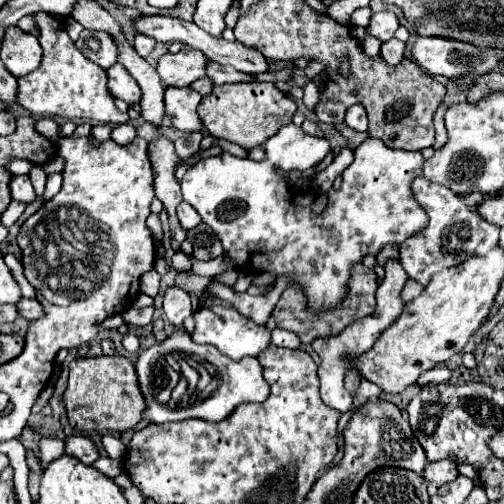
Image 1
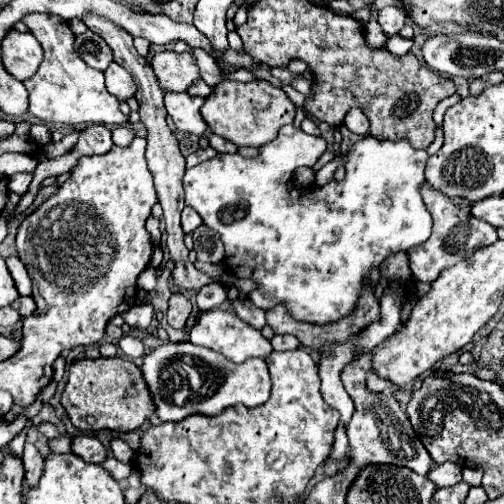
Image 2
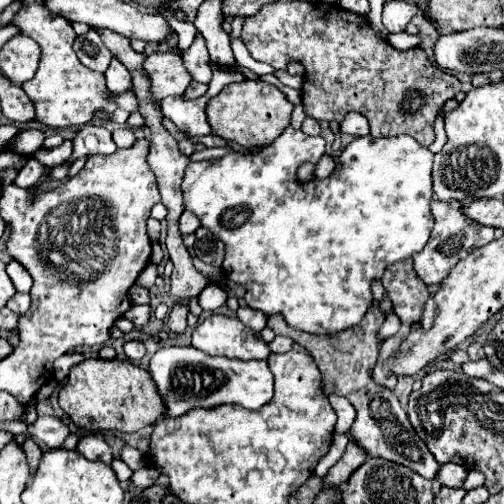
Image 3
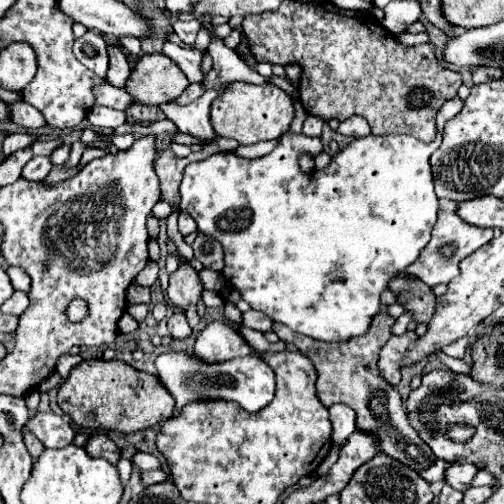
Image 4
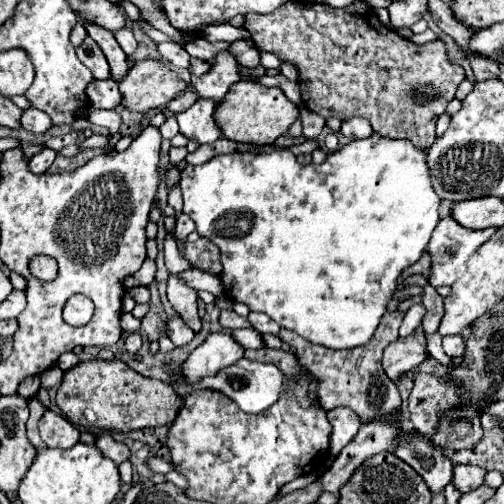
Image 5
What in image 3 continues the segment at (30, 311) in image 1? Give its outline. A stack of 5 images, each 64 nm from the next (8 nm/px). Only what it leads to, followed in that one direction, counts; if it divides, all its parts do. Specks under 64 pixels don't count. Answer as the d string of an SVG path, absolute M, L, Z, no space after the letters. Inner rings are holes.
M18 292L16 296L12 296L12 298L8 300L6 308L12 310L12 312L16 312L16 314L24 314L24 312L28 312L28 308L30 308L30 296Z

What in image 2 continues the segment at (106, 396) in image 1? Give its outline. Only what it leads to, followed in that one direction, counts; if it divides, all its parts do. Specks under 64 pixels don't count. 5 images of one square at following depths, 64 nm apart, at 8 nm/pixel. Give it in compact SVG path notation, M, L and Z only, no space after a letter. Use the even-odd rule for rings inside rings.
M84 358L72 362L68 368L68 384L60 402L72 424L82 432L132 432L150 420L156 412L156 404L142 376L142 370L124 358Z

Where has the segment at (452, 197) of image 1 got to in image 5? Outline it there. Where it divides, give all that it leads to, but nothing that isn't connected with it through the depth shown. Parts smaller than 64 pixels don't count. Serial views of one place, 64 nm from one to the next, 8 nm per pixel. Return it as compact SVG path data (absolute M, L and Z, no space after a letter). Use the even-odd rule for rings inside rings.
M452 216L444 218L438 222L432 238L430 238L430 244L428 244L428 252L432 256L432 266L430 266L430 278L428 282L432 286L452 286L464 272L466 272L466 262L468 258L494 234L496 230L494 228L484 228L484 230L468 230L460 224L456 224L456 220Z

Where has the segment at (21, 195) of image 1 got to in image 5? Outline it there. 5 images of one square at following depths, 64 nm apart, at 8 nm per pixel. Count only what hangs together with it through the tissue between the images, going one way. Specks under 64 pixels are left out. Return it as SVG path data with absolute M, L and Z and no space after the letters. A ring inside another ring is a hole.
M44 146L36 156L30 158L30 166L32 166L32 172L46 172L50 168L50 164L56 160L58 152L50 146Z

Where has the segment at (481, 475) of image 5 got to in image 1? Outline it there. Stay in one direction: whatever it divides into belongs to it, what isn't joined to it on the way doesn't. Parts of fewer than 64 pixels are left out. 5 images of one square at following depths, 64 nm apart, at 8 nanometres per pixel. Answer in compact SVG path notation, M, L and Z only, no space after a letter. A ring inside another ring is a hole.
M442 460L442 462L430 462L430 464L426 464L422 476L430 484L434 484L434 486L444 486L444 484L456 480L456 476L460 476L460 472L458 472L458 468L456 468L454 462Z

